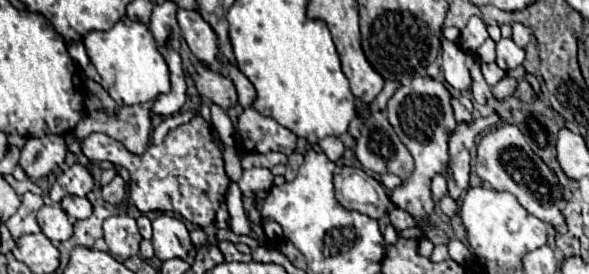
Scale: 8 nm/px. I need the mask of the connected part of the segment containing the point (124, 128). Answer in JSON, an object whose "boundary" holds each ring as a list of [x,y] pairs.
{"boundary":[[[143,105],[121,107],[117,117],[105,115],[99,111],[88,111],[82,121],[76,126],[74,134],[84,139],[92,132],[111,135],[121,141],[127,151],[135,155],[143,155],[149,147],[149,131],[151,131],[151,111]]]}

